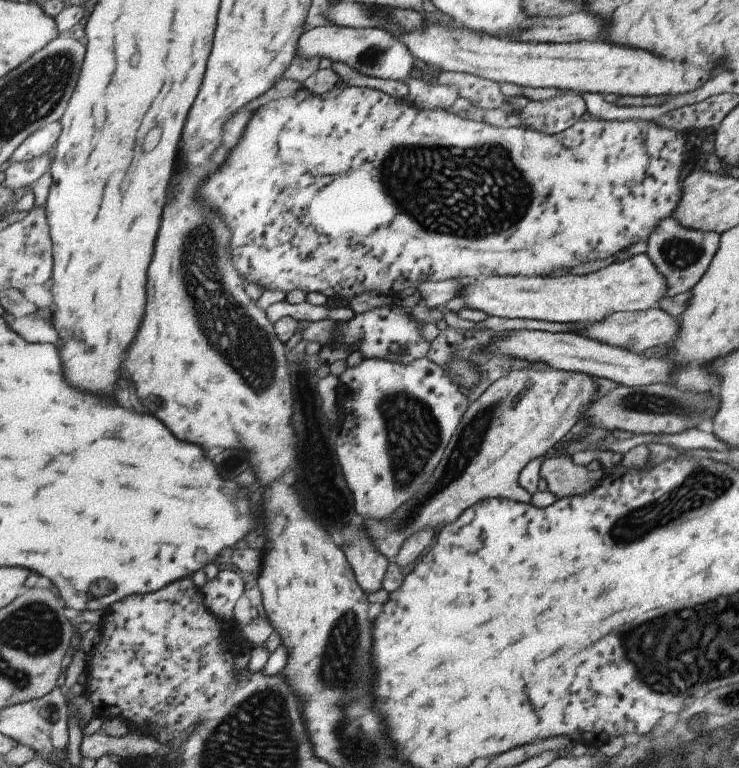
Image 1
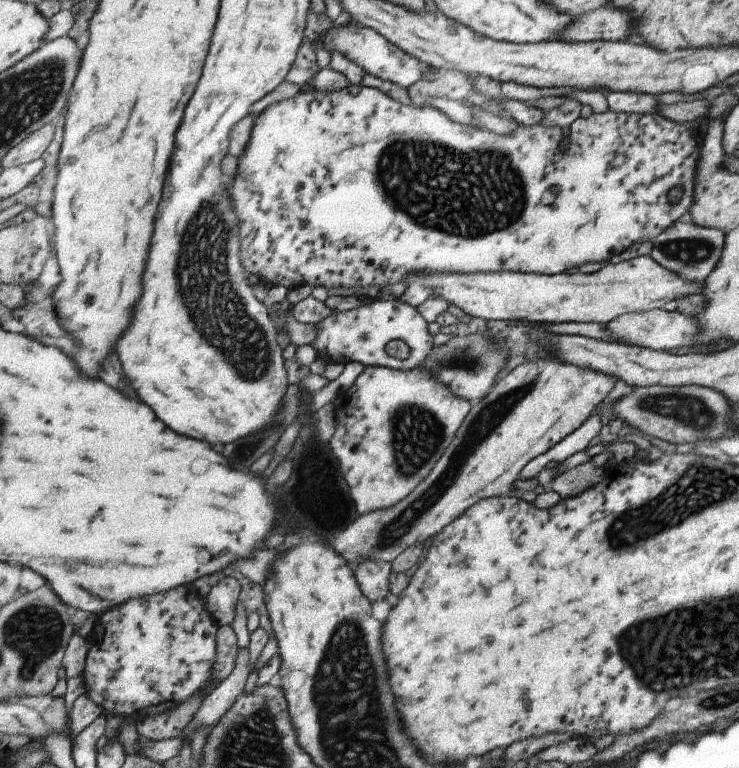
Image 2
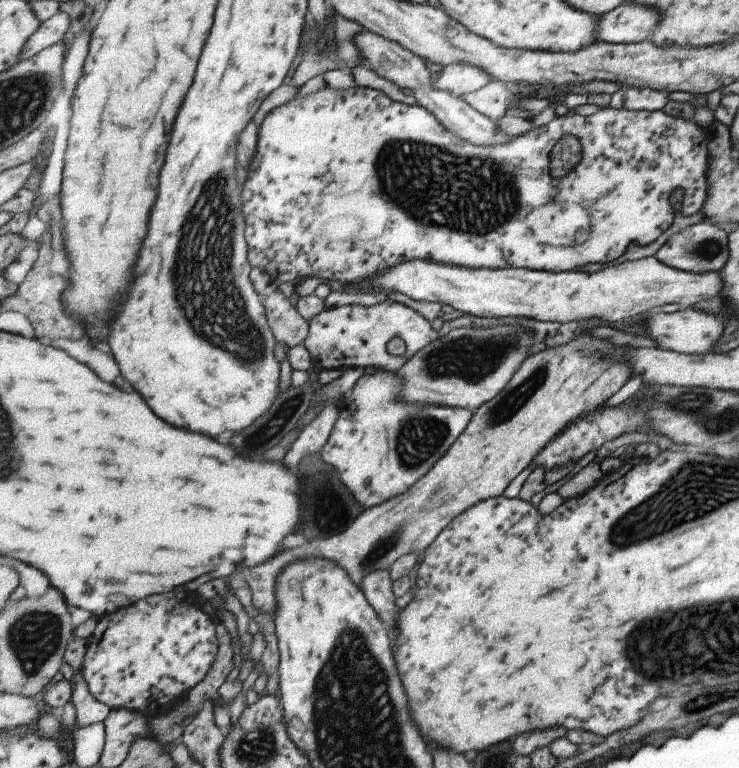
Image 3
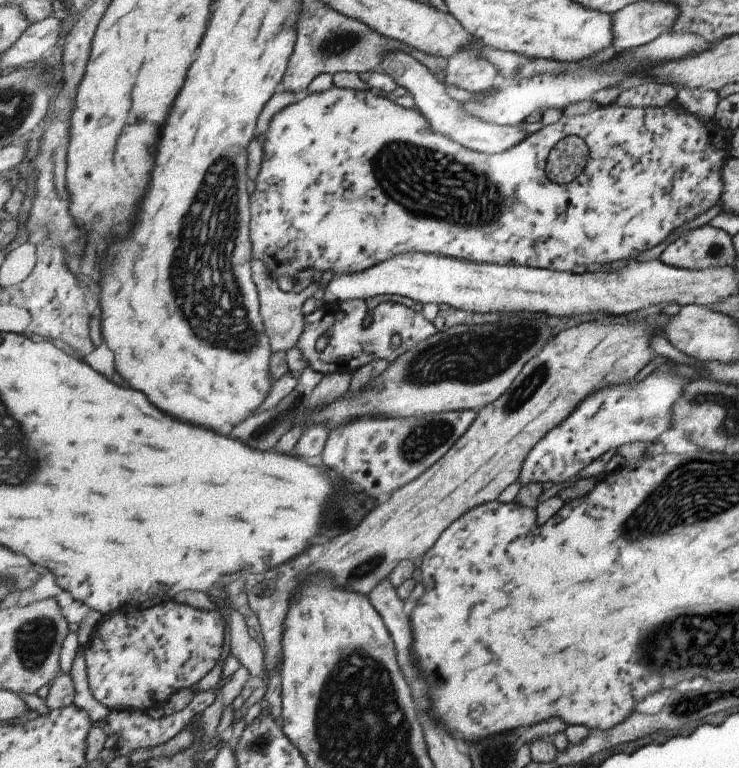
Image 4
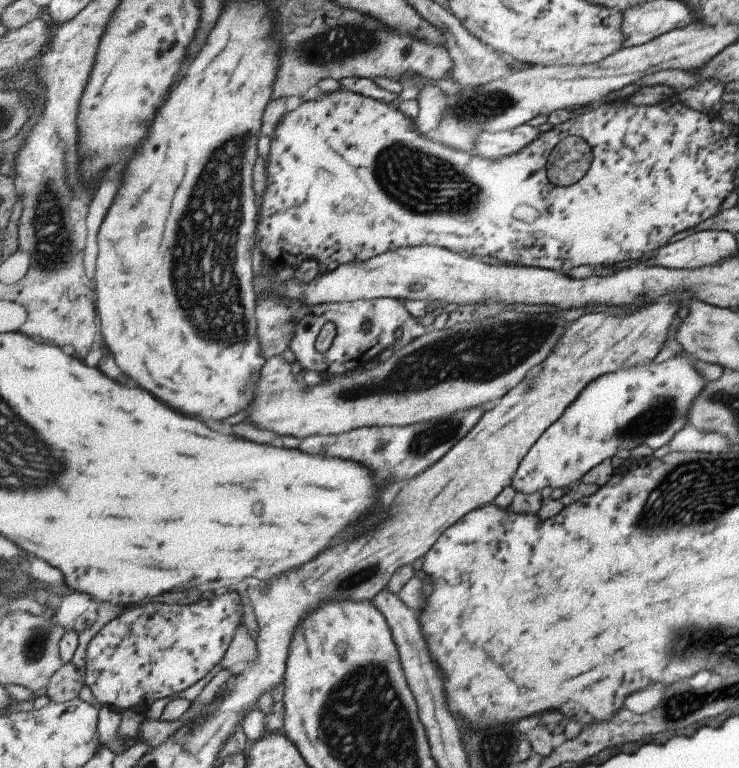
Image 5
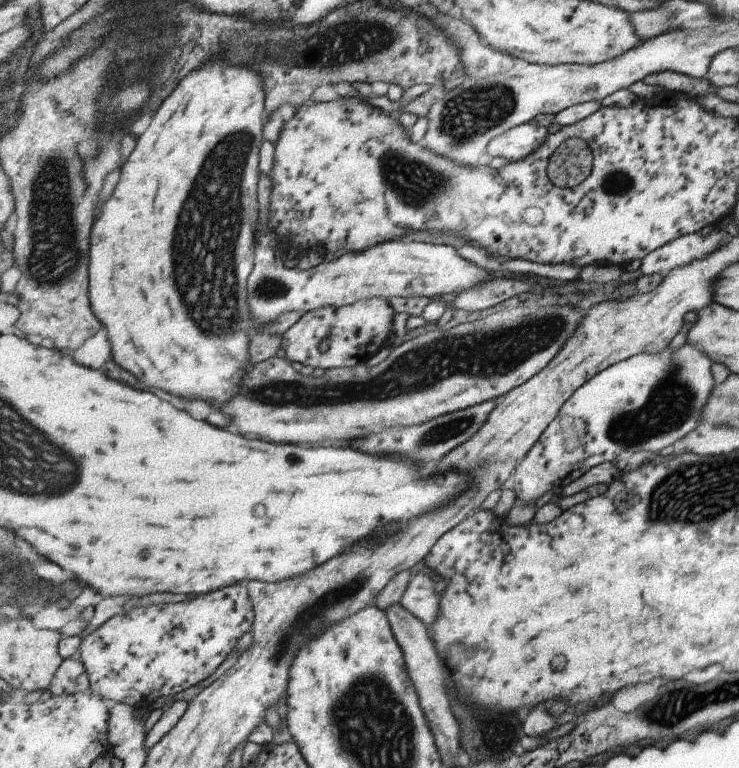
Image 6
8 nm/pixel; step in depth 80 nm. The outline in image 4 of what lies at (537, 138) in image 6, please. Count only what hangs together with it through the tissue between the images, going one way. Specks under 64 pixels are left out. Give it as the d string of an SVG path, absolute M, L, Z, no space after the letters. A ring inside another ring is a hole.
M399 49L397 53L391 53L377 70L392 76L399 87L406 88L416 100L416 108L430 120L433 130L448 135L467 148L495 154L511 148L529 135L517 128L495 123L473 116L462 102L451 98L444 82L439 82L433 73L418 58L409 54L406 50Z

